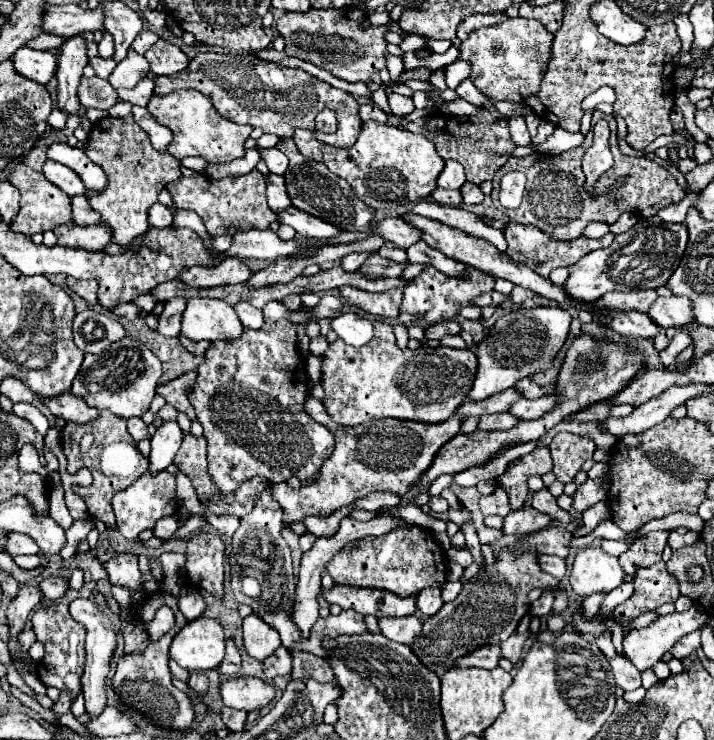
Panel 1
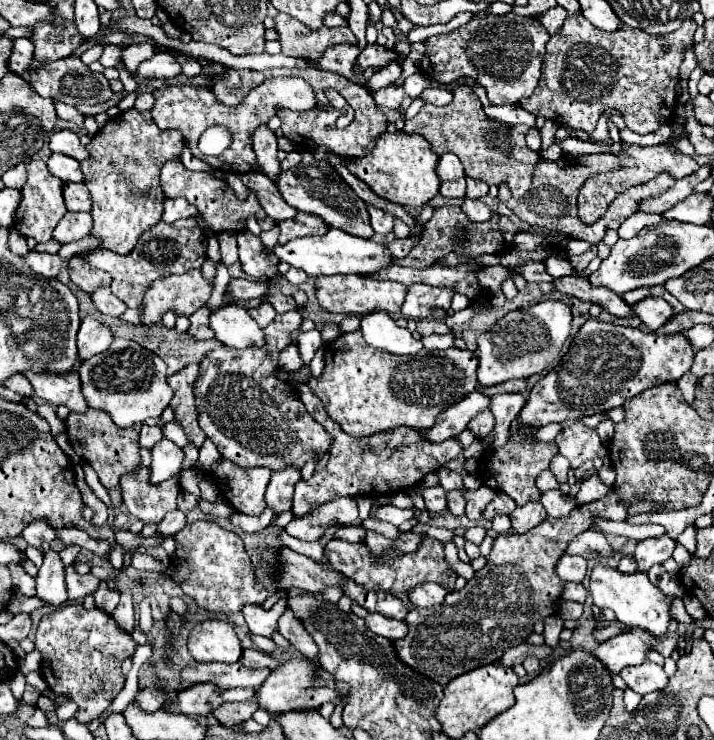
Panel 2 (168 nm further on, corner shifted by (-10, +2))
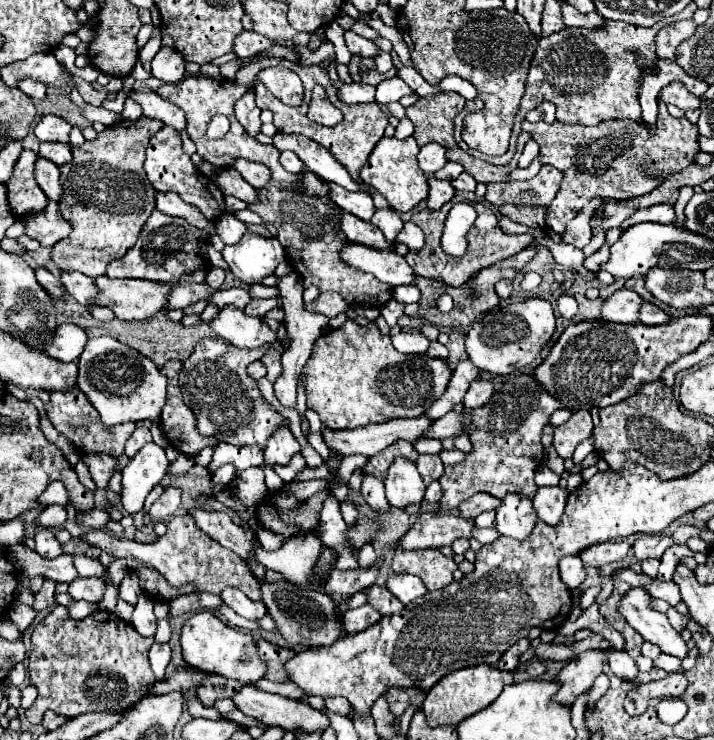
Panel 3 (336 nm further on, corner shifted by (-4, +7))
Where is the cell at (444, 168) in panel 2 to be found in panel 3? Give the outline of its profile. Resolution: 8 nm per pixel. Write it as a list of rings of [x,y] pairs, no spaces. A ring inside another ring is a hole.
[[[430,143],[430,145],[424,145],[420,147],[418,155],[416,155],[418,163],[420,163],[420,169],[426,173],[426,175],[432,175],[434,171],[442,169],[446,165],[446,153],[440,145],[436,143]]]

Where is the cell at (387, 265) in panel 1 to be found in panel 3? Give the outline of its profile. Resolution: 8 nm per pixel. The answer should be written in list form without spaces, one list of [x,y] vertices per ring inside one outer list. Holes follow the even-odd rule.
[[[450,201],[448,205],[444,205],[438,213],[424,213],[418,211],[412,215],[412,221],[424,231],[426,235],[426,243],[420,251],[410,251],[406,255],[406,261],[408,265],[412,265],[412,269],[420,275],[420,277],[426,277],[426,279],[434,279],[434,281],[440,281],[440,283],[446,283],[450,287],[460,287],[464,285],[476,271],[480,269],[486,269],[494,263],[500,263],[500,259],[508,259],[516,253],[520,253],[522,249],[526,249],[530,243],[532,243],[532,235],[530,233],[524,233],[524,235],[504,235],[498,227],[498,217],[496,213],[482,205],[482,203],[472,203],[478,217],[474,221],[474,235],[468,239],[468,247],[466,247],[466,253],[462,257],[452,257],[448,255],[442,245],[440,245],[440,237],[442,237],[442,229],[444,229],[444,219],[446,219],[446,213],[450,211],[450,207],[454,205],[454,201]]]

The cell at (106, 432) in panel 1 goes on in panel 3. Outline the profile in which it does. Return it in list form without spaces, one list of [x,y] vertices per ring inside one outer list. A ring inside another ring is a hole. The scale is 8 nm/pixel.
[[[74,385],[70,391],[64,391],[64,393],[50,391],[50,403],[46,403],[46,413],[48,413],[48,419],[52,421],[52,425],[62,435],[66,435],[80,453],[92,453],[92,451],[100,453],[102,451],[112,457],[118,457],[124,453],[124,443],[136,429],[136,424],[132,422],[120,424],[116,429],[104,427],[96,409],[92,409],[88,397],[84,397],[84,393],[78,389],[78,385]]]

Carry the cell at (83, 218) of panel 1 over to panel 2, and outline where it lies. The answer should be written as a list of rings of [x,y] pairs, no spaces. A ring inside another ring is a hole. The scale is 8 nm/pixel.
[[[64,182],[66,190],[64,190],[64,198],[66,198],[66,206],[70,212],[90,212],[92,210],[92,198],[88,188],[80,182]]]

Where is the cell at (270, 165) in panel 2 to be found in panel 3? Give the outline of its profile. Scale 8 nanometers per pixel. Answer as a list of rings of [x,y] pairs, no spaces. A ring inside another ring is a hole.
[[[252,87],[236,101],[234,113],[236,113],[236,119],[242,123],[242,127],[248,131],[248,135],[254,137],[256,133],[260,133],[260,125],[262,125],[260,109],[254,103],[254,89]]]

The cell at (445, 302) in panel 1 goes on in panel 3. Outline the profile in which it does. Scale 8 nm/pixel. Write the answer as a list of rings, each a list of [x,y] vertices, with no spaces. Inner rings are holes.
[[[392,299],[392,301],[388,301],[388,303],[380,309],[380,313],[382,313],[382,317],[386,319],[386,323],[388,323],[390,327],[394,327],[396,321],[398,321],[398,317],[404,313],[404,305]]]

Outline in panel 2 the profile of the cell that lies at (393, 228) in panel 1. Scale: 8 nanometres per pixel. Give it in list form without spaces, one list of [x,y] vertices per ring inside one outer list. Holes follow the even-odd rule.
[[[368,206],[368,210],[370,210],[374,232],[382,234],[382,236],[388,236],[394,230],[394,218],[388,212],[382,212],[382,210],[374,208],[374,206]]]

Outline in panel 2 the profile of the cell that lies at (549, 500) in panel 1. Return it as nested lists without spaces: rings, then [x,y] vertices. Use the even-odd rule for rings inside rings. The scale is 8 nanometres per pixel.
[[[560,490],[544,492],[540,502],[546,508],[548,516],[552,516],[552,518],[562,518],[562,516],[566,516],[568,512],[572,512],[576,508],[574,498],[570,498],[568,494],[562,494]]]

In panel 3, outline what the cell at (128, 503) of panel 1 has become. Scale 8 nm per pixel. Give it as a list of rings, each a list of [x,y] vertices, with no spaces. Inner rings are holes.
[[[88,453],[88,455],[82,455],[82,461],[88,467],[96,487],[106,489],[110,477],[112,477],[112,471],[116,467],[116,459],[108,453]]]

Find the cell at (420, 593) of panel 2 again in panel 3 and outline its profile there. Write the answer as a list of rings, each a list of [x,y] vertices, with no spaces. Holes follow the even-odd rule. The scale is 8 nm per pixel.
[[[390,575],[386,579],[386,589],[392,595],[396,595],[404,605],[412,603],[414,599],[418,599],[426,593],[424,583],[420,583],[420,579],[412,577],[412,575]]]

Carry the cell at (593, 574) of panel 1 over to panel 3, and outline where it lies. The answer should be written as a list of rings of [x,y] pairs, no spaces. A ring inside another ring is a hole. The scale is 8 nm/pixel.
[[[634,587],[624,597],[620,613],[626,617],[628,625],[632,625],[646,641],[658,645],[662,653],[684,659],[688,655],[686,641],[668,623],[668,617],[664,613],[656,613],[654,609],[650,609],[650,601],[652,597],[644,589]]]

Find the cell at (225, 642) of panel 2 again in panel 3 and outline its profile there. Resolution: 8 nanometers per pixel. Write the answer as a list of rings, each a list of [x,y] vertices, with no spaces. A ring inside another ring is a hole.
[[[210,611],[194,613],[184,623],[182,633],[180,633],[180,645],[182,645],[182,655],[188,667],[194,667],[210,675],[222,675],[226,679],[234,679],[240,685],[254,685],[256,681],[264,679],[268,671],[268,665],[258,657],[254,635],[240,633],[228,627],[218,617],[214,617]]]

